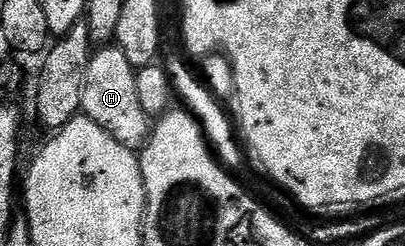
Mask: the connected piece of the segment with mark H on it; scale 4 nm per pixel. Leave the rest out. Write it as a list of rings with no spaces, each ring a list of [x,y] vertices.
[[[117,47],[102,49],[91,56],[88,63],[88,76],[84,78],[84,99],[82,113],[96,127],[104,127],[116,143],[124,143],[124,147],[140,151],[150,140],[152,119],[140,107],[140,95],[136,91],[137,72],[132,63],[124,56],[124,51]]]

